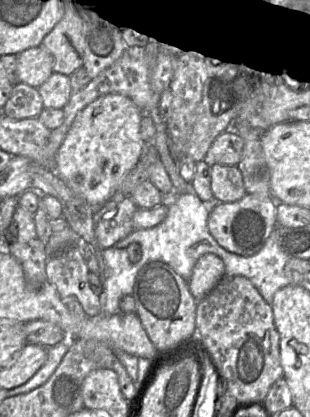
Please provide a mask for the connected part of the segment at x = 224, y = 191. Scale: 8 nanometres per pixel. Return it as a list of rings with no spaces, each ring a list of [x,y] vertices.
[[[214,163],[211,167],[211,190],[217,202],[235,202],[246,194],[242,173],[236,165]]]

